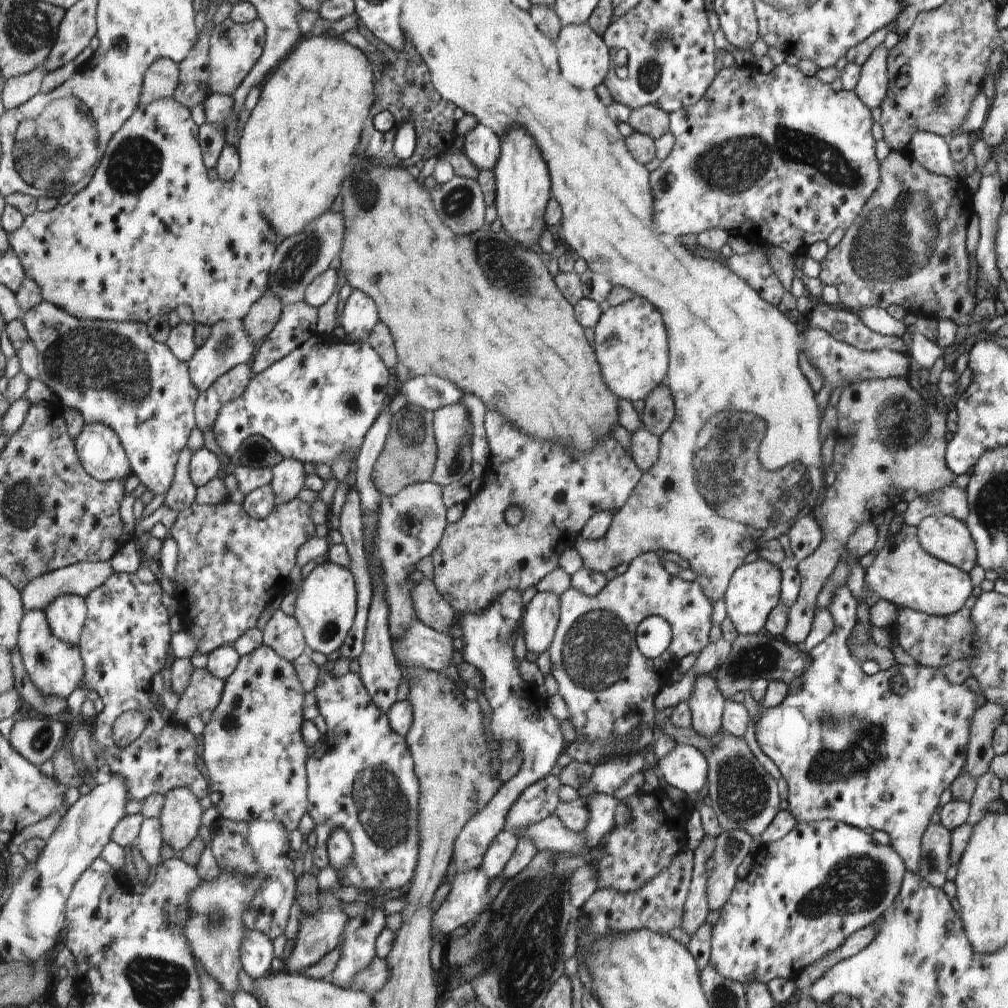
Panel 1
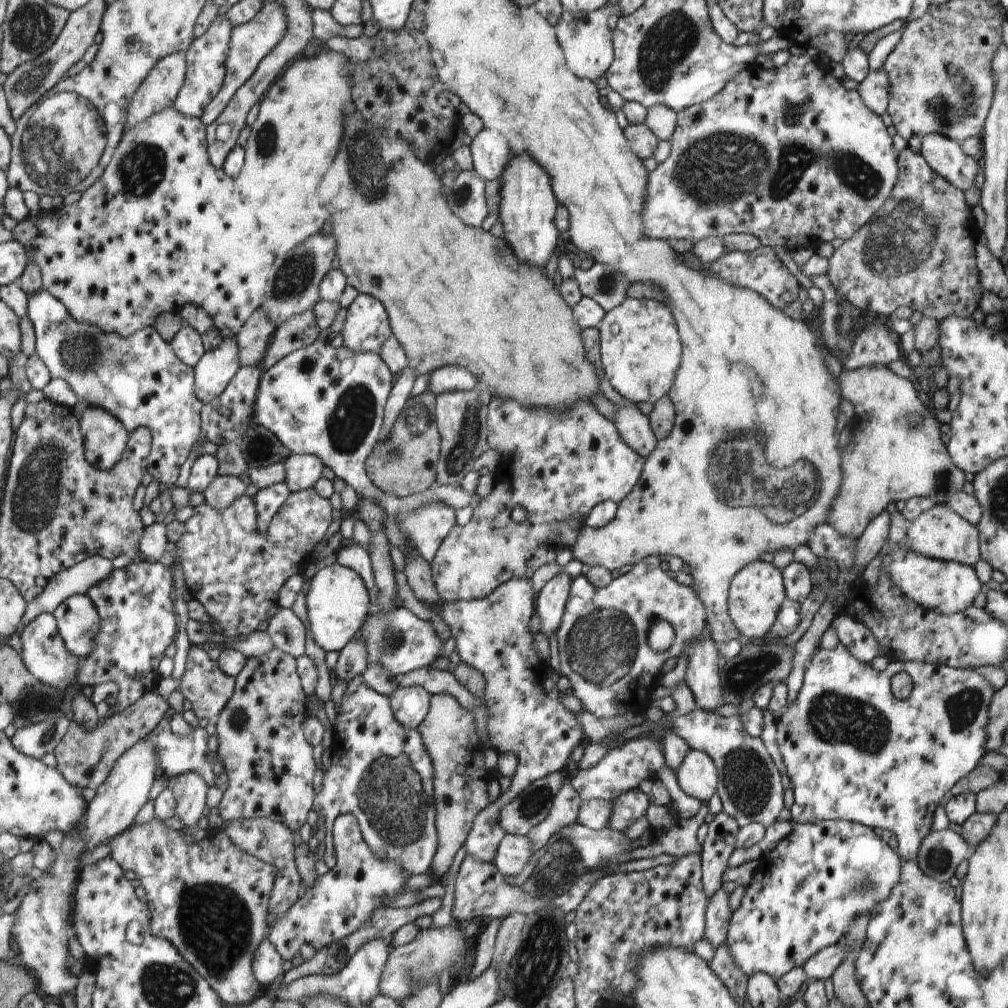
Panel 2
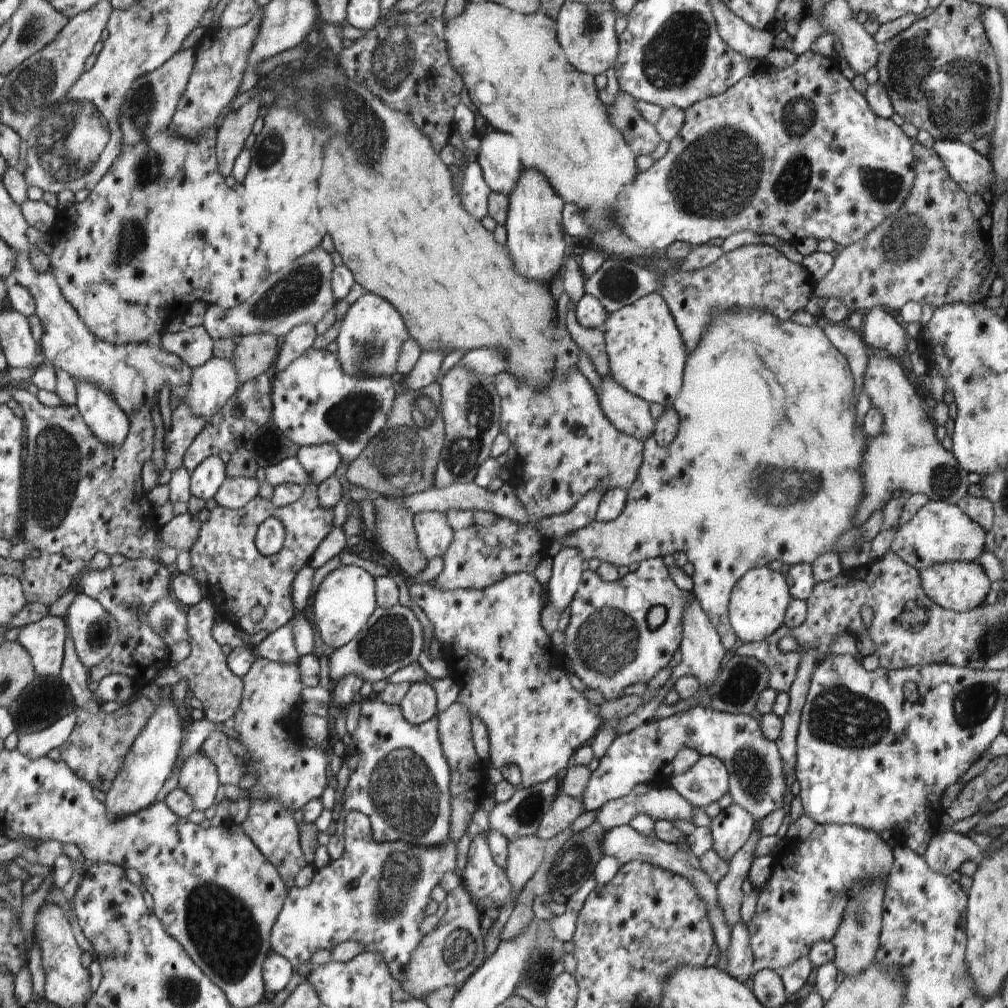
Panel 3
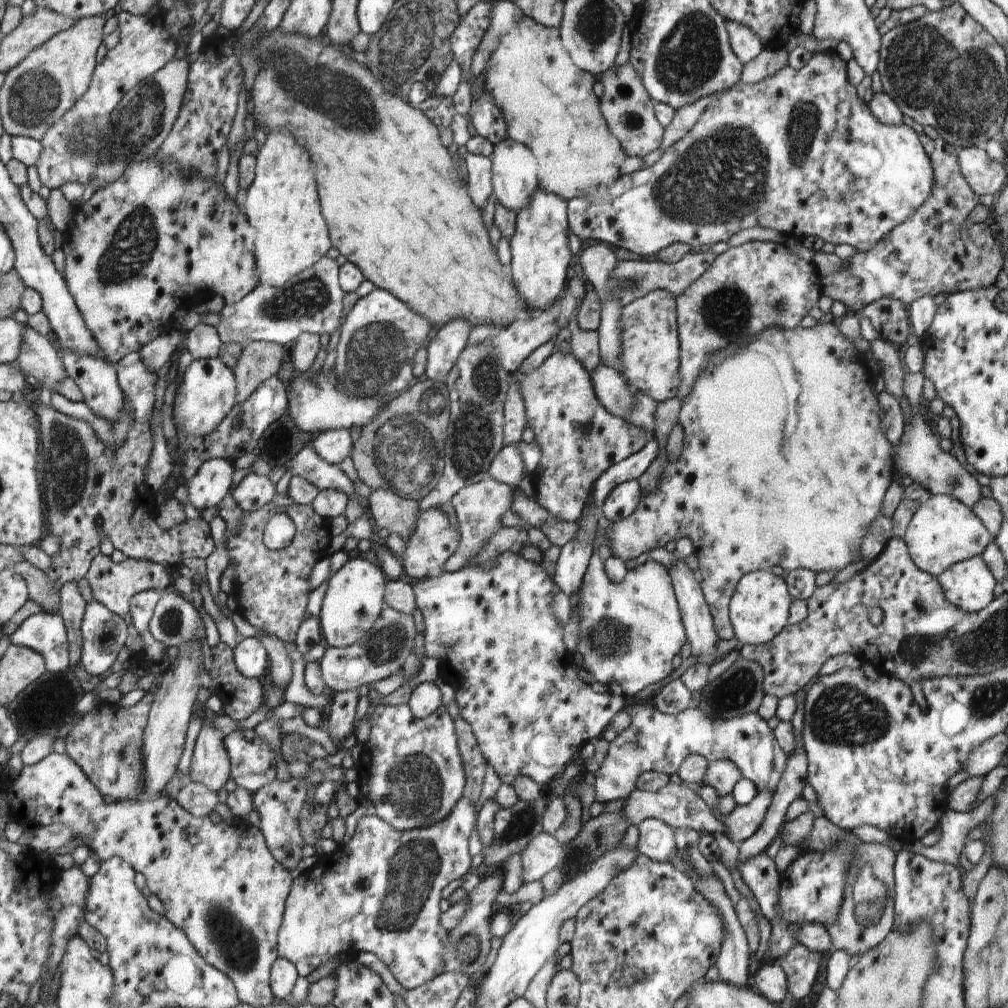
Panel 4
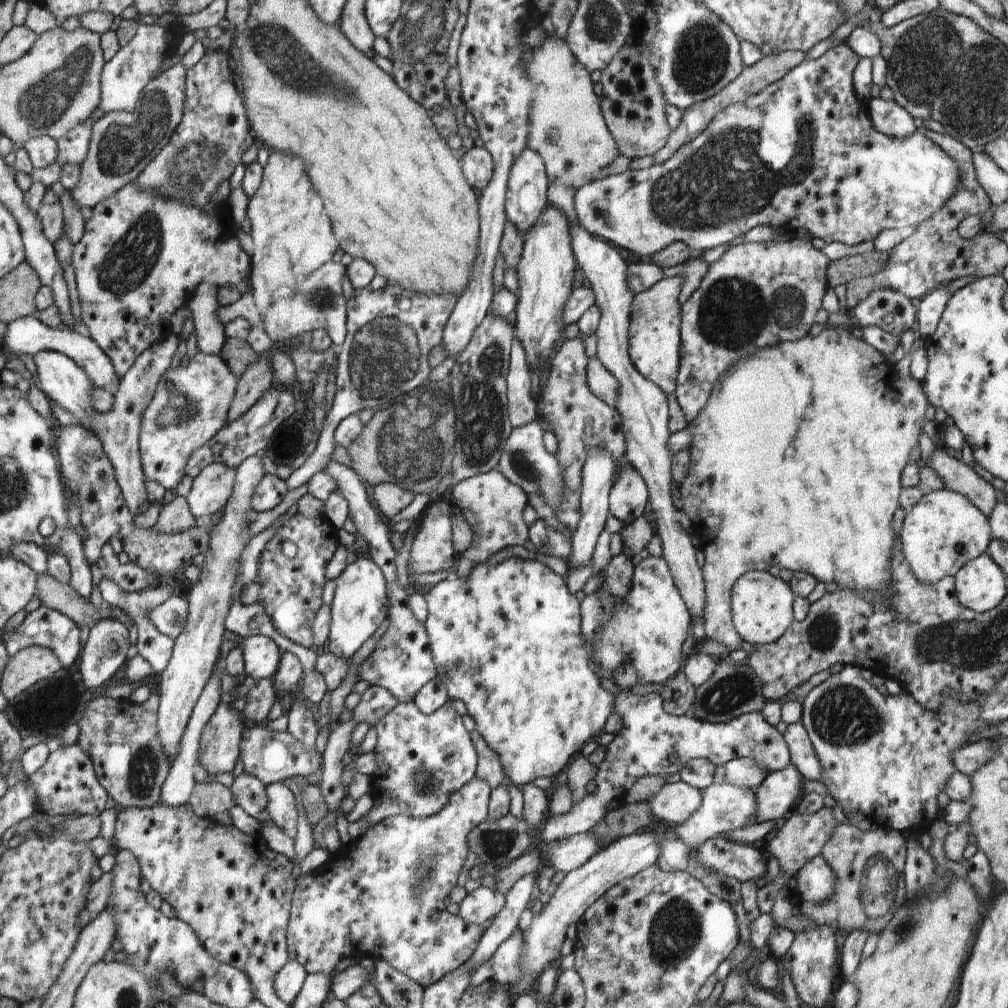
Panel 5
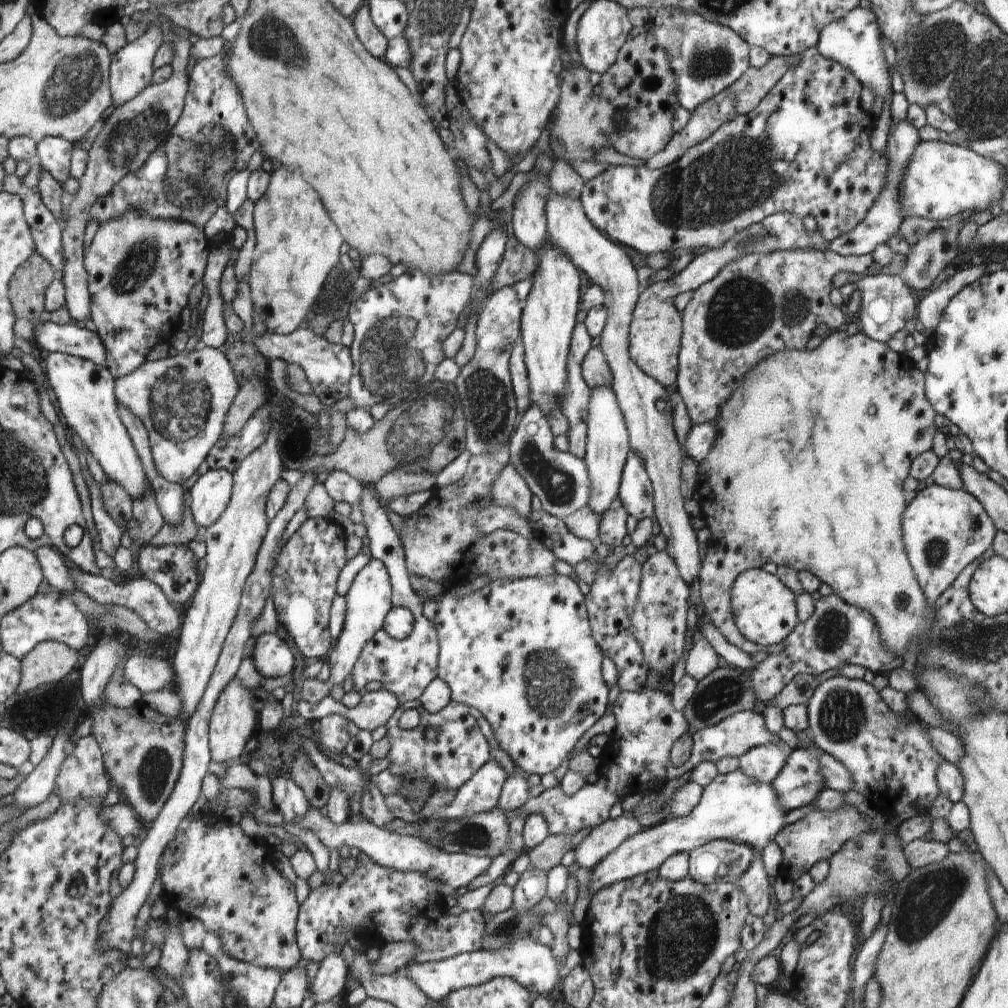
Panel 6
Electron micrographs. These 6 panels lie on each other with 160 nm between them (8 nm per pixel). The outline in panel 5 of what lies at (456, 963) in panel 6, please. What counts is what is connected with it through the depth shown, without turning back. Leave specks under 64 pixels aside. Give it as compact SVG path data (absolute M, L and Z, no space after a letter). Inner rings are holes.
M521 930L508 937L492 955L490 960L481 964L471 976L471 985L480 986L485 980L495 979L502 986L512 984L521 977L519 956L523 947Z

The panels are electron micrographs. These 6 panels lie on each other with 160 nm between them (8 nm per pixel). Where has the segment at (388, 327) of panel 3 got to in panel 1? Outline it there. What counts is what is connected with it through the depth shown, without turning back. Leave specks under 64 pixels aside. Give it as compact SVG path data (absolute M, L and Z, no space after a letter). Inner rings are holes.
M353 289L346 300L341 321L346 335L354 338L356 343L367 341L380 322L379 308L376 307L374 299L363 291Z

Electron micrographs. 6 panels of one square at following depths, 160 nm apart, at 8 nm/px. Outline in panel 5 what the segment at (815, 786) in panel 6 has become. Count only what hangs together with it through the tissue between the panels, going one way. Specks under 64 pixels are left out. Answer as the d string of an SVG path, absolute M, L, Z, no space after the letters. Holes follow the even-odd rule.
M792 764L784 770L766 775L762 784L755 790L756 802L758 802L756 823L778 820L786 812L795 810L798 800L802 798L802 779L804 778L798 767Z

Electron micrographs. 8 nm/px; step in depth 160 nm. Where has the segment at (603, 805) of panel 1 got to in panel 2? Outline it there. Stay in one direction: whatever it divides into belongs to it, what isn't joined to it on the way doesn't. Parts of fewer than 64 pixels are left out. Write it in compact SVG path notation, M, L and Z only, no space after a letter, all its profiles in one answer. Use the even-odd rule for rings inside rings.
M635 789L630 793L625 793L622 797L616 798L615 814L611 818L611 824L607 828L626 832L638 818L646 816L648 808L650 808L650 798L643 794L640 790Z

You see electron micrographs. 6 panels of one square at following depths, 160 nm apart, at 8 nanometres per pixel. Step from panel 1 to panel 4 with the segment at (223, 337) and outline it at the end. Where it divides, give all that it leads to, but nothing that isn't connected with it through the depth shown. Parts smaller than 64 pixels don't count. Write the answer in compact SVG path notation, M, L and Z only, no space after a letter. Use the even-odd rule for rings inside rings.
M219 357L193 360L178 389L174 398L173 419L177 428L186 430L190 438L201 437L214 430L237 403L234 370L229 369ZM188 418L192 418L192 422L188 422Z

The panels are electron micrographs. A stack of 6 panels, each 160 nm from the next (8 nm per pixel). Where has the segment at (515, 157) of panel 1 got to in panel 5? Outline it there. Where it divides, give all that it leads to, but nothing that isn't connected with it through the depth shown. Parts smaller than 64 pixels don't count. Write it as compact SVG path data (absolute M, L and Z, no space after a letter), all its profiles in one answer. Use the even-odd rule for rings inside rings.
M549 204L538 222L523 234L520 260L517 264L519 292L515 306L516 337L525 350L526 360L538 364L552 354L552 346L562 330L562 308L566 304L576 272L575 252L570 246L567 215Z

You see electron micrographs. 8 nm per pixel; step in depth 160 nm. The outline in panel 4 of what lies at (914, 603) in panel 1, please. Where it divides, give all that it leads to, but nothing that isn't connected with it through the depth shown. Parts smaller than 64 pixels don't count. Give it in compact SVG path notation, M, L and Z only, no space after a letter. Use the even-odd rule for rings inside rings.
M981 555L957 562L936 578L948 602L963 611L981 611L994 600L997 582Z

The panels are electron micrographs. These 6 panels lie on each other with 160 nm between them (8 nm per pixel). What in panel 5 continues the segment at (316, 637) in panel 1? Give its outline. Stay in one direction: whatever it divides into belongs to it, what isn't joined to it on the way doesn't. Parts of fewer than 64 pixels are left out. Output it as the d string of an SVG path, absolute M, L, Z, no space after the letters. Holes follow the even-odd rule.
M352 557L344 571L334 580L336 588L330 604L331 619L325 649L350 660L387 617L390 608L387 579L374 560Z

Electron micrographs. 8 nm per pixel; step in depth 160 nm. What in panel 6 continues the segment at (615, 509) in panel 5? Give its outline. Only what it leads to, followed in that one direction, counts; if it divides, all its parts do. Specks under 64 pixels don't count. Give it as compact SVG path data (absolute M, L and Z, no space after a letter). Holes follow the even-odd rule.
M628 453L621 476L619 497L630 516L642 520L655 514L654 486L642 456Z

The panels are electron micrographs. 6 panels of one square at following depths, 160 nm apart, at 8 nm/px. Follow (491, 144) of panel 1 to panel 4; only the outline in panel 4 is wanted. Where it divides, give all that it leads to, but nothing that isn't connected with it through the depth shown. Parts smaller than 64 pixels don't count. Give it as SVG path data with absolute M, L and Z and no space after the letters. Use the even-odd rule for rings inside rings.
M508 136L506 140L497 142L493 145L491 161L492 198L498 202L498 204L516 213L527 208L530 202L532 202L534 192L538 190L539 186L538 159L535 157L532 150L524 146L524 143L512 140L510 136Z

